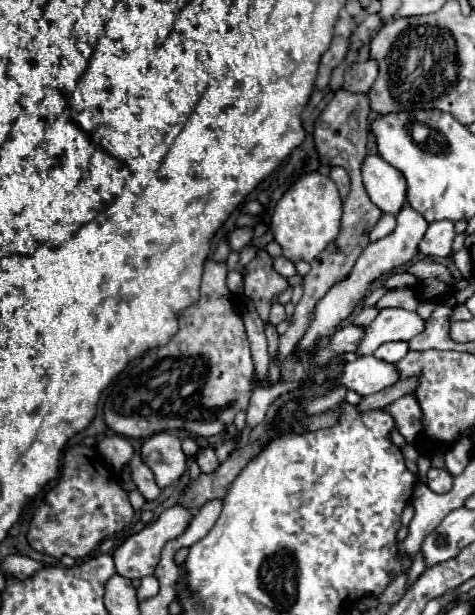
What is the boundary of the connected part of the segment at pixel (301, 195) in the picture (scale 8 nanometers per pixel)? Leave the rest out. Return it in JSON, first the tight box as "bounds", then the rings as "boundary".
{"bounds":[270,171,342,261],"boundary":[[[320,171],[304,173],[276,203],[270,215],[274,239],[282,245],[282,253],[290,261],[312,261],[322,249],[338,237],[342,215],[342,199],[334,181]]]}

